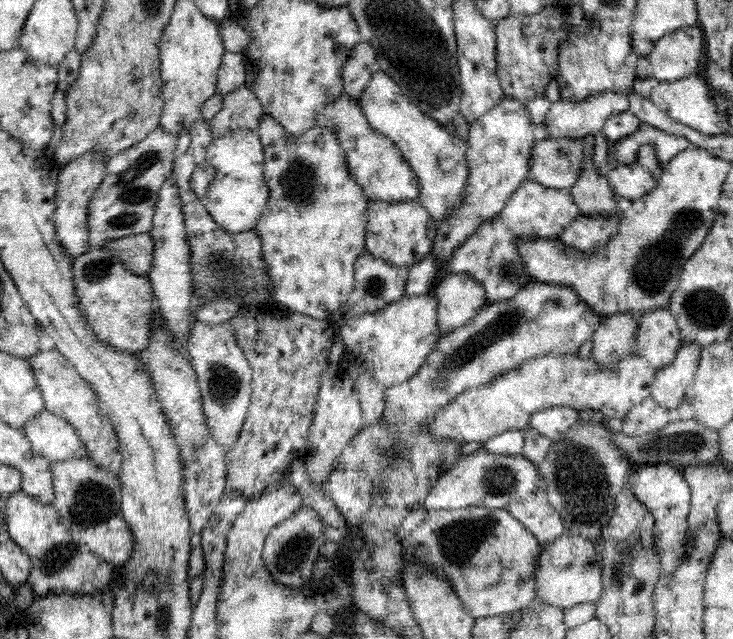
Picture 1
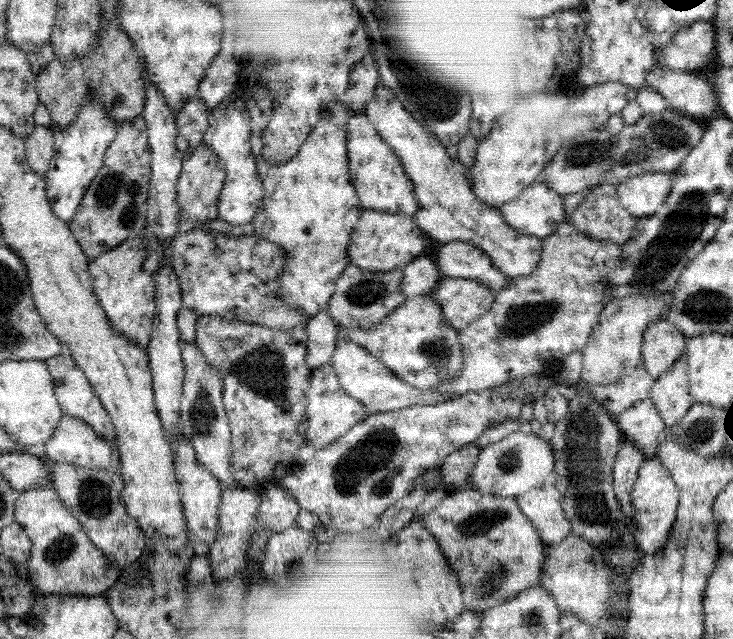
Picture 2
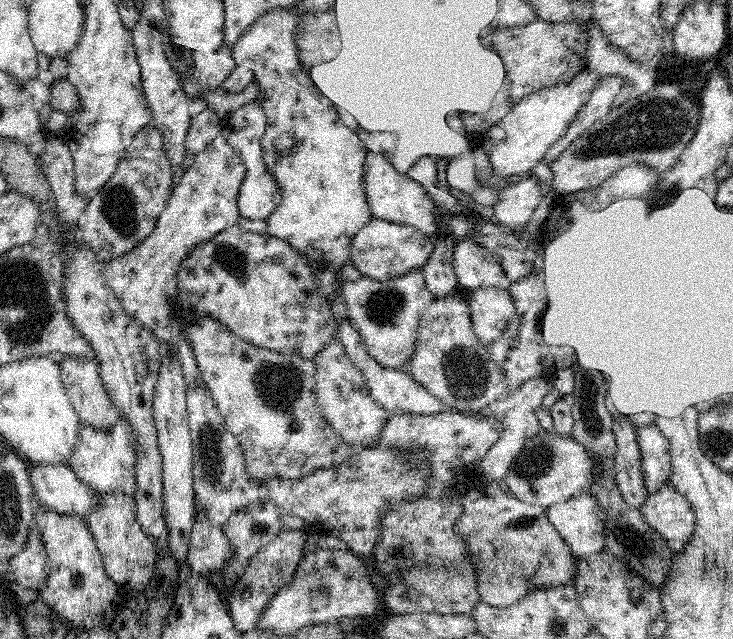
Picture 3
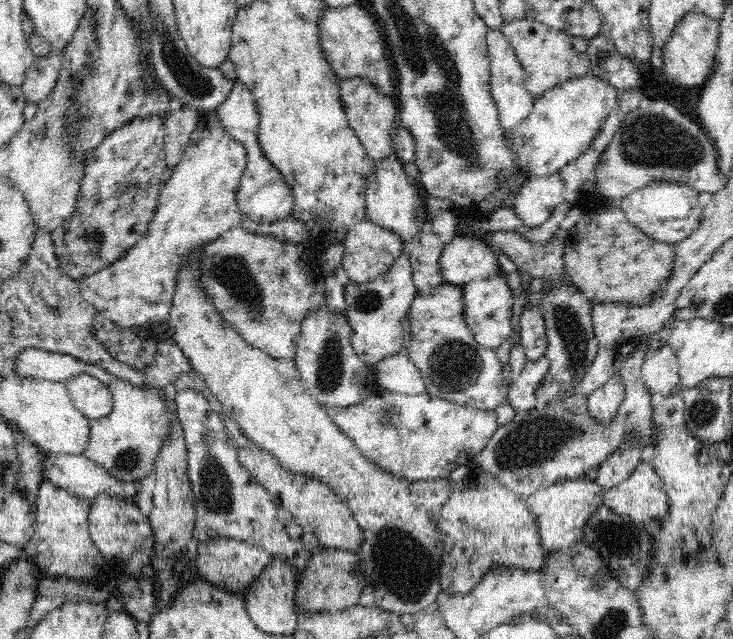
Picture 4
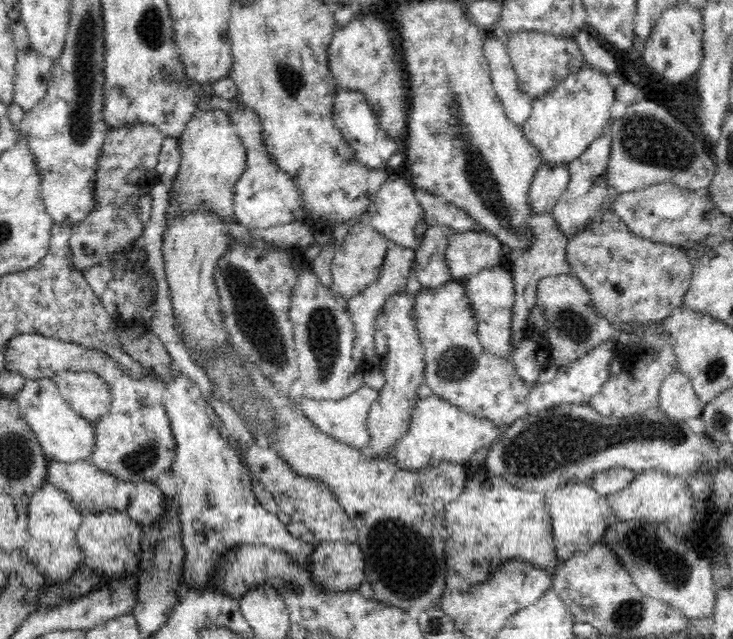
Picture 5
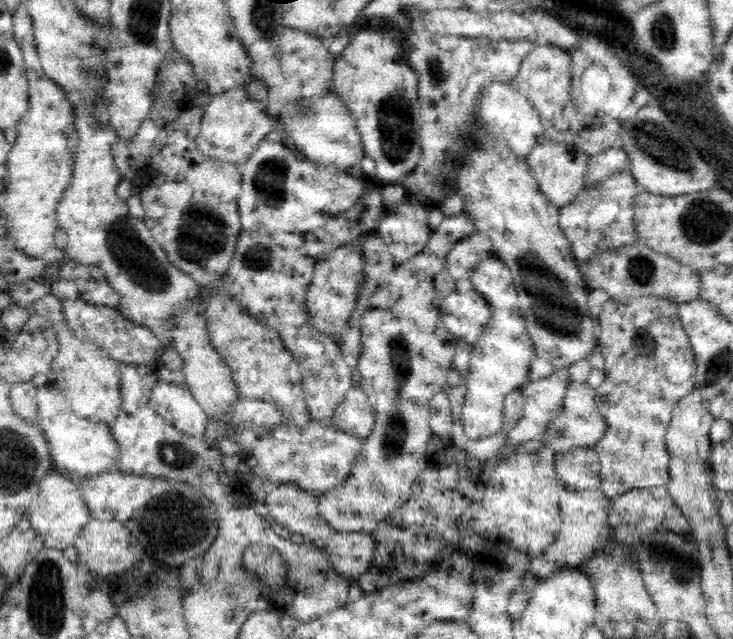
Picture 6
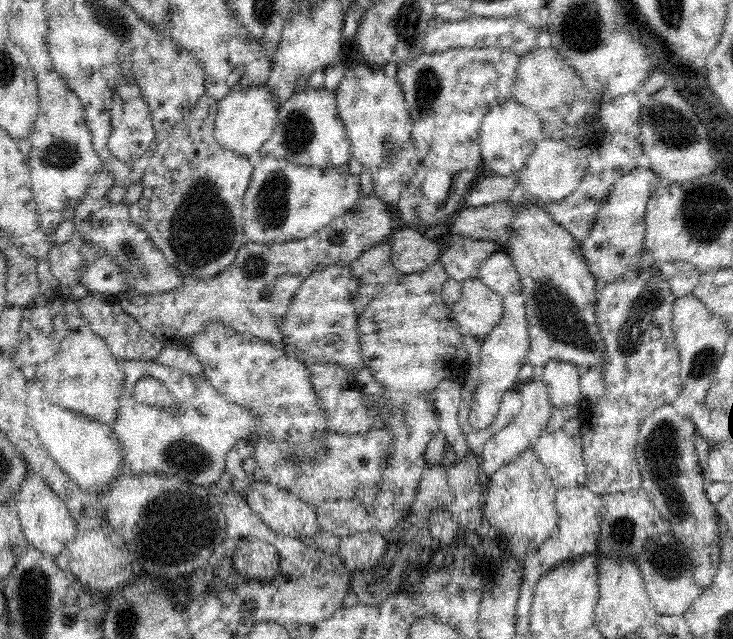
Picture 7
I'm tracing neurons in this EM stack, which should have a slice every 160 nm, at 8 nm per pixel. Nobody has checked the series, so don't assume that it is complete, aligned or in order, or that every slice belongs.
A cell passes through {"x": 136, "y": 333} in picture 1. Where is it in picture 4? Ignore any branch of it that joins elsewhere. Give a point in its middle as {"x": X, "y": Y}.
{"x": 199, "y": 203}

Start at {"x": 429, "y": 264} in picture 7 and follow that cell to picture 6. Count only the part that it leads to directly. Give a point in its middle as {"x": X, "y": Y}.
{"x": 406, "y": 229}

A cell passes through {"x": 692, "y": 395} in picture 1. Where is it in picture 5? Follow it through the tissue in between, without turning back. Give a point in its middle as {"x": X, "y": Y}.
{"x": 714, "y": 356}

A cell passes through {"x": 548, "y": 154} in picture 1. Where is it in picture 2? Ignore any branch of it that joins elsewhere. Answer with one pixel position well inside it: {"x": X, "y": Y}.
{"x": 658, "y": 144}

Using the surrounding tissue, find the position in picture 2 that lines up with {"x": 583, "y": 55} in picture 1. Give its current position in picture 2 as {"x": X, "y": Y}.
{"x": 596, "y": 50}

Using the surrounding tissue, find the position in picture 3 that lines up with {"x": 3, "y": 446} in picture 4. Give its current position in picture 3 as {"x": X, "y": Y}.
{"x": 5, "y": 460}

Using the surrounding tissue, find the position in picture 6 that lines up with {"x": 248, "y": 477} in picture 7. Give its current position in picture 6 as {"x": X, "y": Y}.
{"x": 248, "y": 481}

